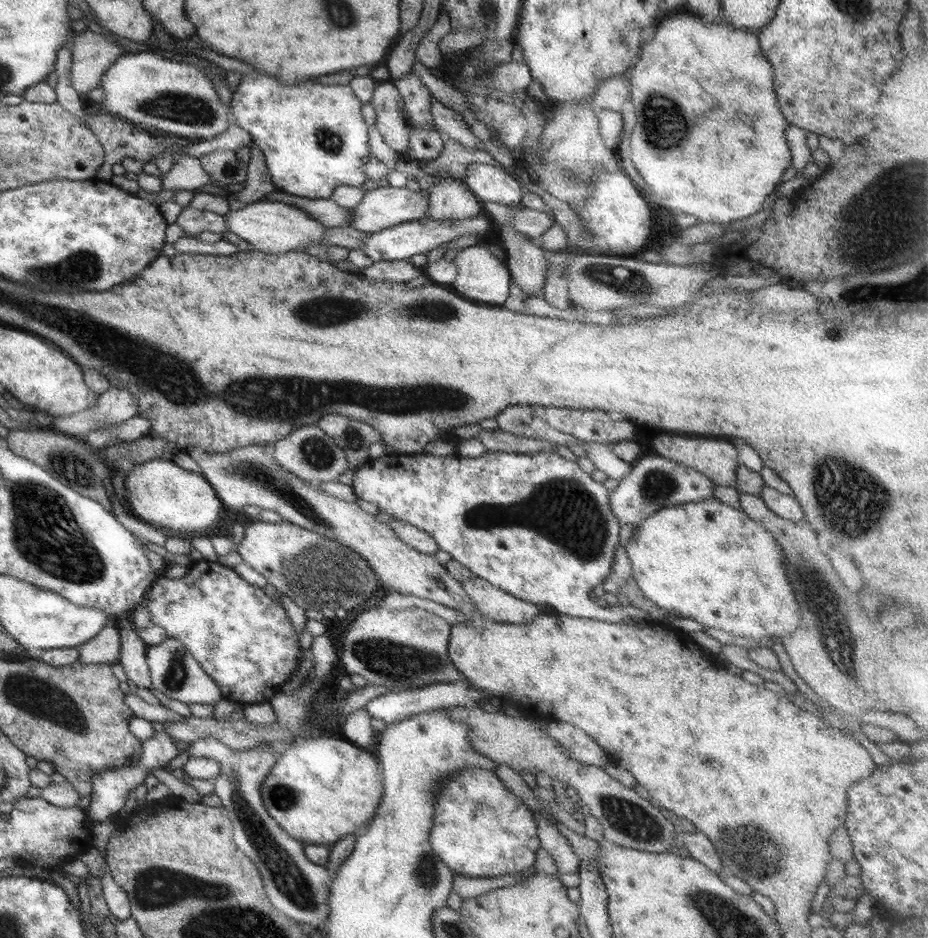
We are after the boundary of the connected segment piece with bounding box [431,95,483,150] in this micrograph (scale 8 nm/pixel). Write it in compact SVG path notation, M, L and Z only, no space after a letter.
M431 95L431 106L436 130L443 136L456 139L469 149L483 150L481 142L469 129L469 124L455 110L444 106L434 95Z

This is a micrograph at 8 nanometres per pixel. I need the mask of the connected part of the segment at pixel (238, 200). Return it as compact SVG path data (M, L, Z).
M255 145L250 146L251 159L247 164L247 175L245 178L246 186L242 191L230 193L229 208L240 210L241 207L248 206L249 203L264 201L265 196L277 190L271 181L265 156Z

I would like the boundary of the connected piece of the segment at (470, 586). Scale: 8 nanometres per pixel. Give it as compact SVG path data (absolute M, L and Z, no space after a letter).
M474 576L474 578L461 582L466 594L474 601L477 611L483 617L497 623L531 623L542 610L538 605L524 602L507 592L492 586L488 581Z

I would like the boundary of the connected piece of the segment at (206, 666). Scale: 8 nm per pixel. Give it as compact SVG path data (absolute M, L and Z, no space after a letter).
M216 561L193 562L188 574L182 578L159 575L142 604L152 615L152 624L161 626L170 638L184 644L206 674L214 679L226 700L244 705L269 703L297 668L301 642L285 608L270 598L264 589L244 581L234 569Z

